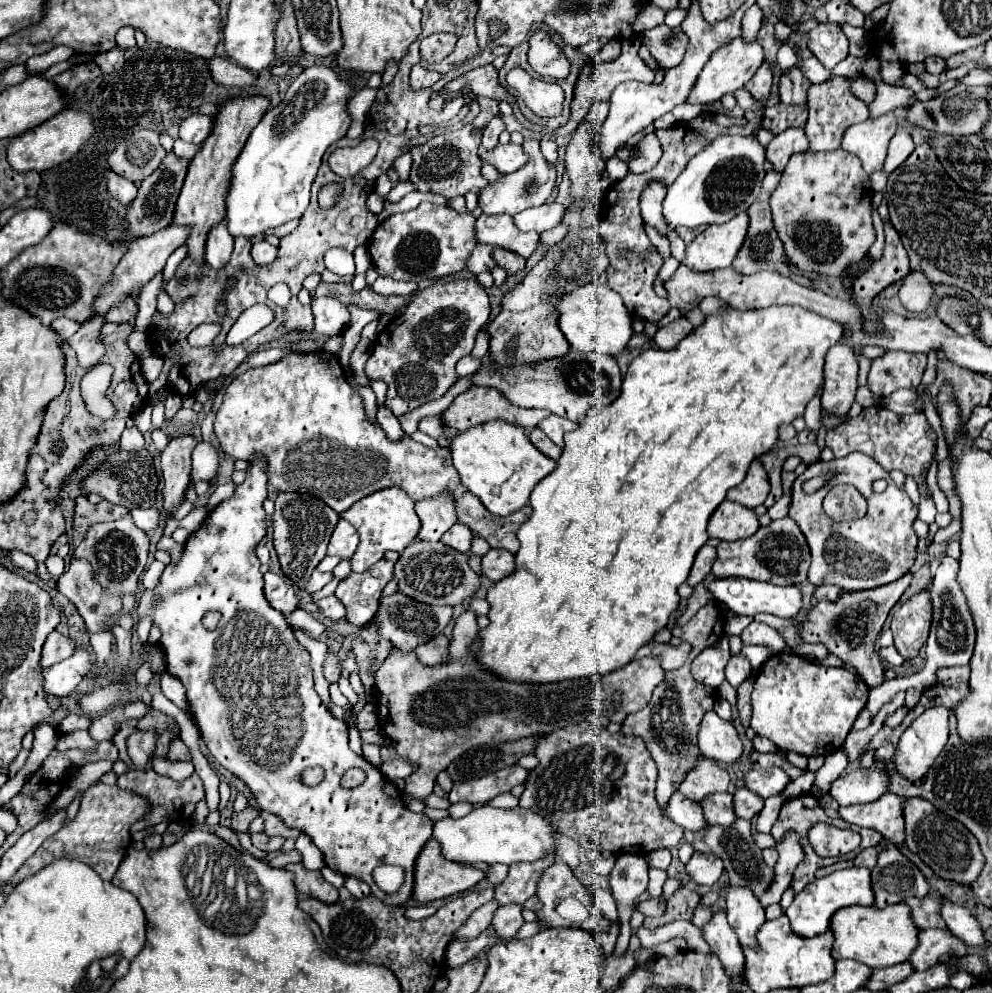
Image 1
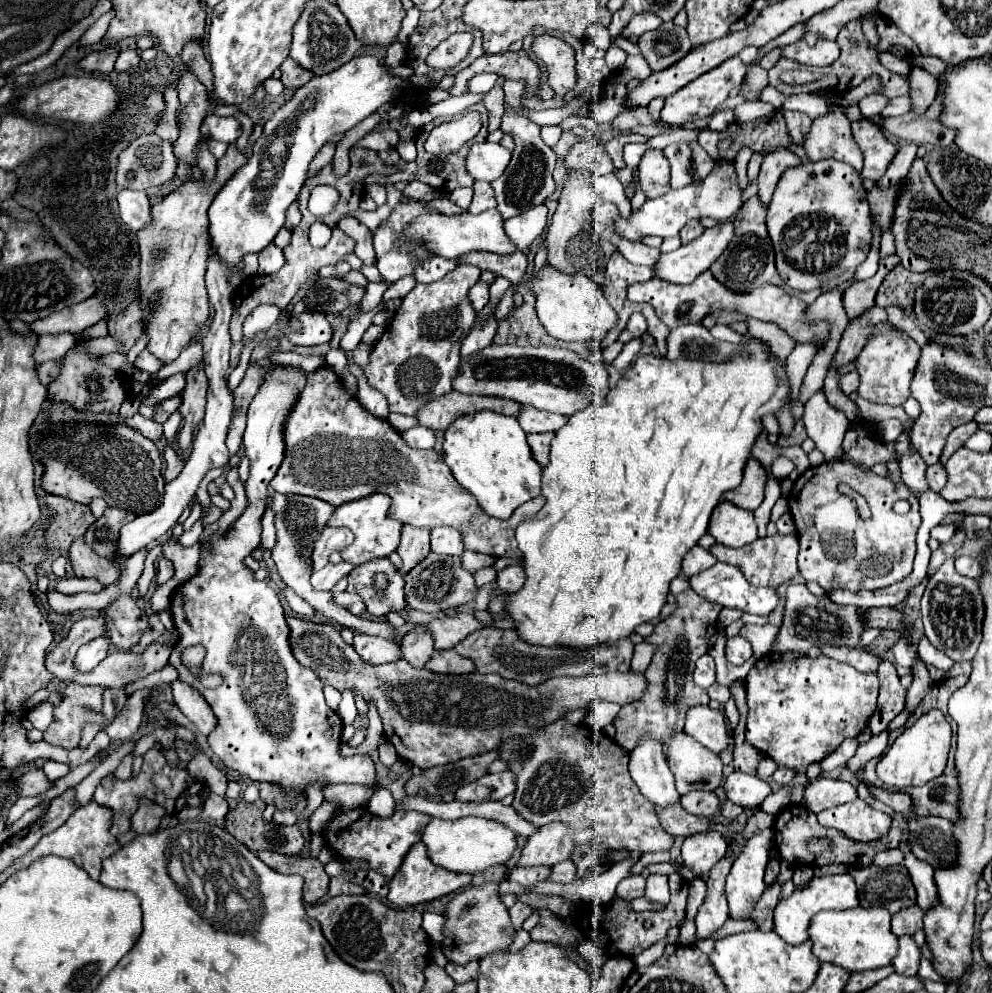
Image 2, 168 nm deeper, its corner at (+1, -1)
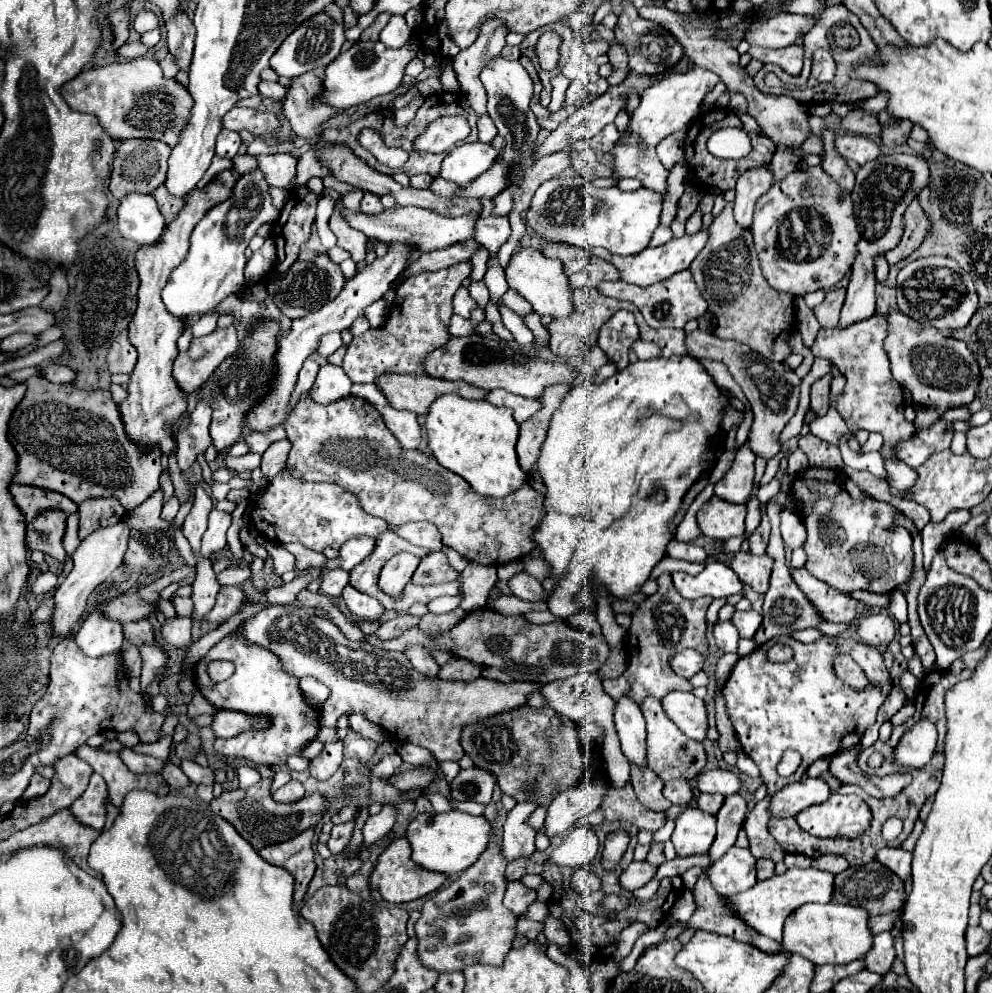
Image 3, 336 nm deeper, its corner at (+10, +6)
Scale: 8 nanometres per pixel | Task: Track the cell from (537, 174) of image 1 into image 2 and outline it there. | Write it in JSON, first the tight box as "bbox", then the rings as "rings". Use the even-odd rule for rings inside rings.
{"bbox":[491,80,555,220],"rings":[[[507,80],[503,84],[505,114],[503,114],[501,130],[511,134],[515,140],[515,150],[511,154],[509,166],[497,180],[491,182],[495,200],[497,200],[497,210],[503,216],[503,220],[517,216],[537,204],[543,204],[545,198],[549,198],[555,192],[555,182],[551,178],[553,168],[555,168],[555,152],[541,140],[541,134],[539,134],[541,126],[531,122],[525,114],[521,114],[521,110],[525,110],[525,106],[523,106],[525,88],[527,88],[525,80]]]}

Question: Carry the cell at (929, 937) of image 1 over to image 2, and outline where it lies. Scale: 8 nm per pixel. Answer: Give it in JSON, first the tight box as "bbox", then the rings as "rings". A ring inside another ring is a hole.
{"bbox":[891,936,921,976],"rings":[[[899,936],[899,952],[897,958],[891,960],[893,968],[901,976],[917,976],[921,952],[911,936]]]}

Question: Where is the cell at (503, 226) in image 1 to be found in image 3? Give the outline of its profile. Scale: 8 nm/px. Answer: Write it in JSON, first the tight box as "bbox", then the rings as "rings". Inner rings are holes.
{"bbox":[342,207,480,253],"rings":[[[392,207],[392,209],[384,209],[380,215],[376,217],[368,217],[362,211],[350,213],[348,209],[342,209],[346,221],[350,223],[350,227],[362,231],[366,237],[376,239],[376,241],[384,241],[384,243],[404,243],[416,251],[428,253],[434,249],[446,249],[454,243],[460,241],[468,241],[474,239],[476,233],[476,221],[480,219],[480,213],[468,213],[462,217],[444,217],[440,213],[428,211],[428,209],[420,209],[420,207]]]}

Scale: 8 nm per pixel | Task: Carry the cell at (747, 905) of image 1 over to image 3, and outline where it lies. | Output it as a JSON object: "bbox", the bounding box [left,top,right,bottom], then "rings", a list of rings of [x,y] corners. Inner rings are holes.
{"bbox":[708,847,756,897],"rings":[[[732,847],[712,869],[708,877],[720,895],[730,897],[756,885],[756,859],[748,849]]]}

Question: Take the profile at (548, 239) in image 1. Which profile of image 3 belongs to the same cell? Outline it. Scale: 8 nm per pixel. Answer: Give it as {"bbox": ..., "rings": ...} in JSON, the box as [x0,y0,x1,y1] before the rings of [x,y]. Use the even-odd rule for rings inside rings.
{"bbox":[504,247,574,319],"rings":[[[526,247],[526,249],[518,249],[512,255],[504,273],[506,273],[506,281],[508,281],[510,289],[516,289],[534,307],[534,311],[538,315],[542,315],[542,317],[548,315],[548,317],[560,319],[560,317],[570,317],[574,313],[570,279],[562,269],[560,259],[544,257],[538,249]]]}

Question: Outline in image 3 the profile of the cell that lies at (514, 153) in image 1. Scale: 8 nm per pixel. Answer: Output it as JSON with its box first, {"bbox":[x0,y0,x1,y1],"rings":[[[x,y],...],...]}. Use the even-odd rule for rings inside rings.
{"bbox":[440,141,500,185],"rings":[[[482,141],[466,143],[462,147],[452,149],[446,155],[446,159],[442,161],[440,177],[460,185],[468,185],[484,171],[488,171],[498,159],[498,155],[500,151],[496,151],[490,143],[482,143]]]}

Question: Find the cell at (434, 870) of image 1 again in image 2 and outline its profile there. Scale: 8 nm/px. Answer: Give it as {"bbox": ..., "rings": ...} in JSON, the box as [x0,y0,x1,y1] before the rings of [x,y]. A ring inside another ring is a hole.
{"bbox":[389,842,471,908],"rings":[[[423,842],[413,844],[413,848],[409,848],[409,852],[405,854],[405,860],[401,862],[401,872],[397,872],[397,876],[393,876],[393,880],[389,882],[389,902],[393,902],[399,908],[405,906],[415,906],[415,904],[423,904],[435,898],[441,898],[445,894],[451,894],[459,888],[465,888],[467,884],[471,884],[471,874],[453,874],[447,872],[443,868],[433,866],[433,862],[429,862],[427,858],[427,848]]]}

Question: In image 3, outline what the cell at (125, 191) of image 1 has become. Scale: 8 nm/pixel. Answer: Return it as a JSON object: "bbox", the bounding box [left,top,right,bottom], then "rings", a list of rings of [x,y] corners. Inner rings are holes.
{"bbox":[118,193,164,245],"rings":[[[128,193],[118,205],[118,229],[122,237],[138,245],[152,245],[164,231],[164,217],[150,195]]]}

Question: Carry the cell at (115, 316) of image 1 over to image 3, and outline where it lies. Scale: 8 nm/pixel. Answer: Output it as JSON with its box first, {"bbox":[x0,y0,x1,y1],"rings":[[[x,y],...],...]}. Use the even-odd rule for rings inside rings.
{"bbox":[108,331,138,373],"rings":[[[122,331],[110,345],[108,349],[108,369],[110,373],[132,373],[134,365],[136,365],[136,359],[138,359],[138,353],[136,349],[130,345],[130,339],[128,339],[128,331]]]}

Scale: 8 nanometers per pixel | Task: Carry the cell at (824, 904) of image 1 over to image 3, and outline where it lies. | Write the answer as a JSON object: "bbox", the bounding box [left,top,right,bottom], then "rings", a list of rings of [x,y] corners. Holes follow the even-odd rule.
{"bbox":[728,869,834,943],"rings":[[[788,869],[784,875],[774,875],[772,879],[758,881],[752,889],[728,897],[728,903],[748,921],[748,927],[756,929],[758,933],[772,937],[774,941],[782,943],[784,921],[804,903],[832,903],[834,895],[834,875],[820,869]]]}

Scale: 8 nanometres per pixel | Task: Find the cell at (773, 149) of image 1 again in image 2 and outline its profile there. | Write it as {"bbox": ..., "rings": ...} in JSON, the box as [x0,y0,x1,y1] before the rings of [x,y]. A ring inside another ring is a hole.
{"bbox":[757,148,801,208],"rings":[[[781,148],[777,152],[769,152],[763,158],[763,164],[761,164],[761,170],[759,170],[759,176],[757,176],[757,184],[759,184],[757,196],[759,196],[759,200],[765,208],[769,206],[771,194],[773,194],[779,178],[783,176],[783,172],[787,168],[795,168],[799,164],[801,164],[801,160],[793,152],[789,152],[787,148]]]}

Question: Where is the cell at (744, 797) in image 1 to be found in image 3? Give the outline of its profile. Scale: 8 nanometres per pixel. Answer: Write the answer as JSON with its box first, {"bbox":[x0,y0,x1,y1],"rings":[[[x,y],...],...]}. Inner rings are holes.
{"bbox":[696,793,726,815],"rings":[[[702,793],[702,795],[698,795],[696,803],[698,803],[698,807],[700,807],[702,811],[716,815],[716,813],[718,813],[718,809],[722,807],[724,799],[726,799],[724,795],[706,795],[706,793]]]}

